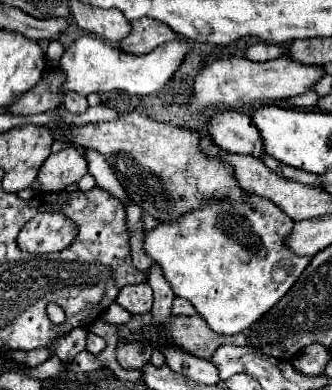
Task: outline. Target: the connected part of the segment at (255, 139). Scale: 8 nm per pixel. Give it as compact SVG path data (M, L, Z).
M217 111L207 121L207 131L219 147L225 147L225 151L237 151L253 157L259 157L263 151L257 129L241 111Z

